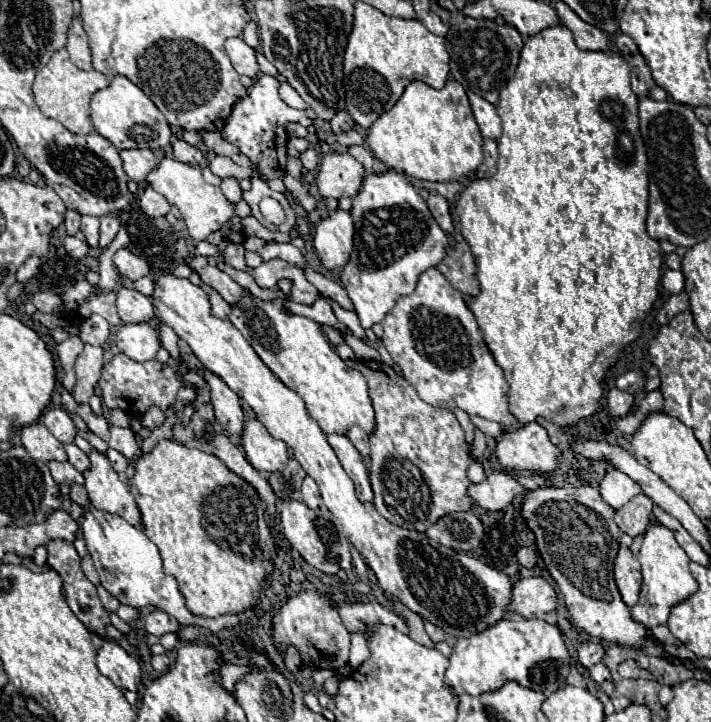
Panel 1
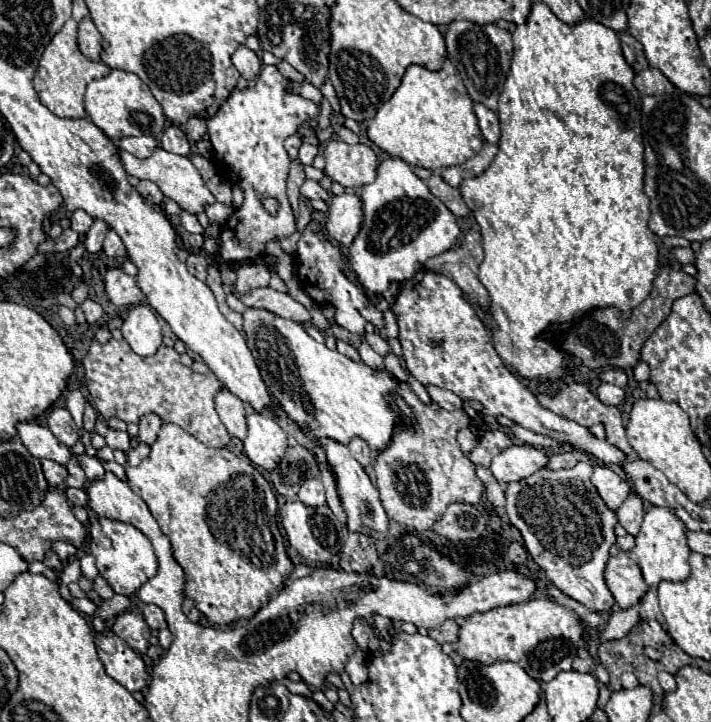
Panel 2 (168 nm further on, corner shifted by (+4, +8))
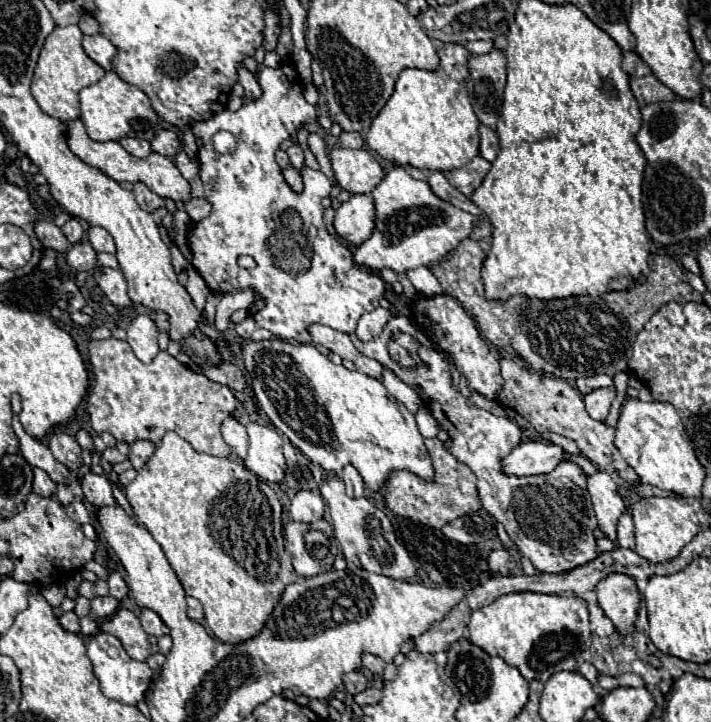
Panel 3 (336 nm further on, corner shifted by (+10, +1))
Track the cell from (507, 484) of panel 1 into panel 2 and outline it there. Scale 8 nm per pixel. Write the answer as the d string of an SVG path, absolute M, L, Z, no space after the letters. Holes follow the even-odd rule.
M512 445L492 459L492 475L500 483L522 481L548 465L548 455L532 445Z

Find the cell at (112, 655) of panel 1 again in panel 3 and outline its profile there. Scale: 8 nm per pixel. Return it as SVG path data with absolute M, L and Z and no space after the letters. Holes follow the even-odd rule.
M100 632L96 636L92 636L92 640L87 644L87 655L94 666L94 674L100 682L100 688L102 692L108 696L108 698L114 698L118 702L124 702L124 704L138 704L140 700L144 700L144 694L150 686L150 680L152 680L152 670L148 668L146 662L136 662L132 660L122 644L112 636L112 634L106 634L106 632Z

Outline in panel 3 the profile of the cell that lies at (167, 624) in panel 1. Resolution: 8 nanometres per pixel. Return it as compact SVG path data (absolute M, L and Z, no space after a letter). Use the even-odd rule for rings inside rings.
M148 608L142 610L142 616L140 616L140 622L142 622L142 628L146 634L154 634L154 636L164 636L168 634L168 628L164 626L164 622L160 620L160 616Z

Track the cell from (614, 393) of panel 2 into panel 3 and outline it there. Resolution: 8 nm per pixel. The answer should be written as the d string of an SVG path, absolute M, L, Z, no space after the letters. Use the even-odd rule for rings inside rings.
M596 388L584 396L586 410L590 410L594 414L594 418L600 418L600 420L604 420L608 416L608 408L610 408L612 400L614 400L614 388ZM600 404L604 406L604 410L598 408Z

